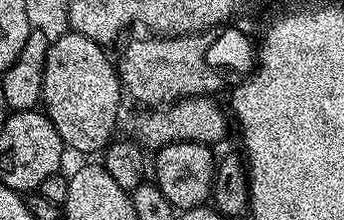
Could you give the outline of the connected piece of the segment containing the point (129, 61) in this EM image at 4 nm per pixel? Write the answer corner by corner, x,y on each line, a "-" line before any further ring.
220,28
185,36
142,35
131,40
117,59
122,88
147,109
160,109
193,96
210,96
223,85
224,74
208,63
205,48
219,34

